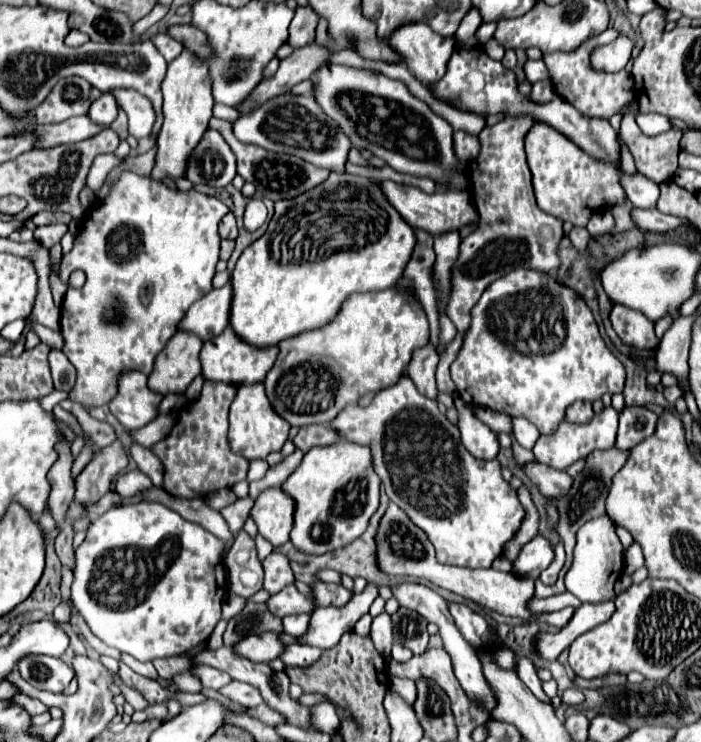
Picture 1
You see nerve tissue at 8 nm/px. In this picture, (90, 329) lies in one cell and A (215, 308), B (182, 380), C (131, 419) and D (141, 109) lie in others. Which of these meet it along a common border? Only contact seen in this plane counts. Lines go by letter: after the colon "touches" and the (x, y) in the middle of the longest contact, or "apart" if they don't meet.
A: touches (191, 306)
B: touches (159, 353)
C: touches (118, 376)
D: apart

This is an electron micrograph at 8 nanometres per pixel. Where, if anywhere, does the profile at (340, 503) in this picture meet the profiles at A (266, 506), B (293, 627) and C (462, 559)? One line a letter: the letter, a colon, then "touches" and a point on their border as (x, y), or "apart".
A: touches (293, 510)
B: apart
C: touches (370, 456)

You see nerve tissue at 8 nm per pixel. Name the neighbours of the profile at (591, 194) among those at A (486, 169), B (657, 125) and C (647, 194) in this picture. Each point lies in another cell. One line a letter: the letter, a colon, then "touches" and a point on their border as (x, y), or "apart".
A: touches (532, 181)
B: apart
C: touches (621, 184)

